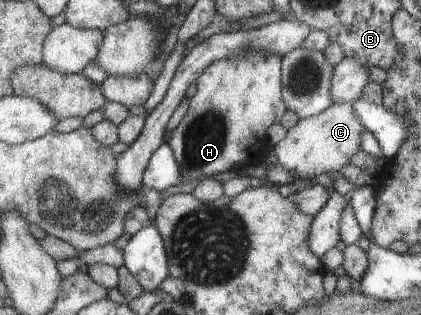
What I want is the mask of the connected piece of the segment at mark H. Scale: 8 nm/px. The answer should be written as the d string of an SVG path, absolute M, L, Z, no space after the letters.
M249 50L244 54L239 54L231 59L215 60L210 63L205 71L197 79L197 91L189 99L189 109L185 117L181 119L181 122L172 131L171 141L169 145L171 146L172 152L174 153L175 159L179 164L181 170L182 183L191 182L192 179L207 178L208 176L217 175L218 173L223 173L224 171L231 169L246 168L249 165L259 163L264 160L265 153L269 146L267 129L273 125L273 123L280 123L283 114L286 112L287 107L284 103L283 98L283 59L279 54L274 54L271 52L264 52L263 50Z

